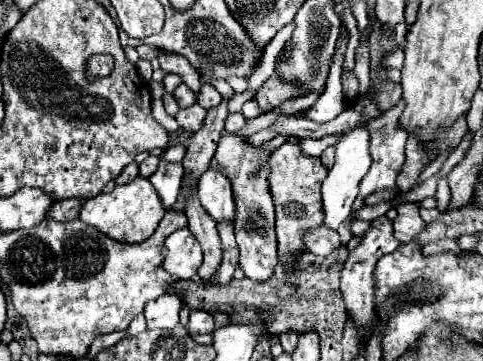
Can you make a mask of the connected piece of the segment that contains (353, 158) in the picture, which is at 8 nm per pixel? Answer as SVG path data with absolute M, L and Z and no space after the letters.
M385 64L377 66L377 70L375 70L375 82L371 80L369 88L363 92L363 102L361 102L363 104L363 112L361 112L363 120L361 120L361 124L357 124L349 132L341 134L339 140L335 142L335 164L329 170L327 178L323 180L323 214L325 214L323 226L325 228L337 230L351 216L353 202L355 202L355 198L359 194L359 182L363 180L363 176L371 168L371 154L369 154L369 140L371 140L371 136L367 132L367 122L373 120L373 118L379 118L381 112L383 112L379 102L377 102L377 96L375 96L375 84L383 84L383 82L399 84L401 82L401 72L397 68L389 68Z

